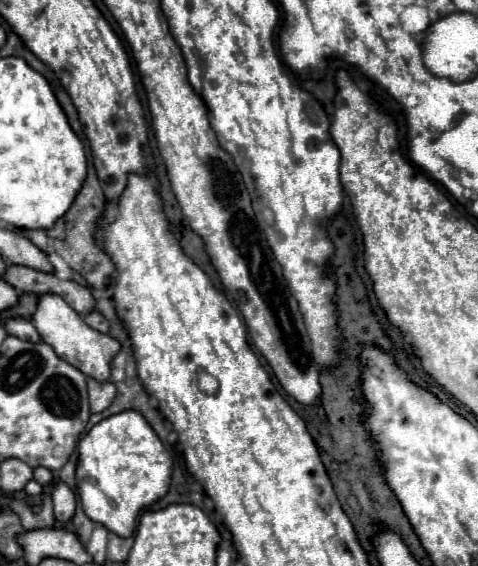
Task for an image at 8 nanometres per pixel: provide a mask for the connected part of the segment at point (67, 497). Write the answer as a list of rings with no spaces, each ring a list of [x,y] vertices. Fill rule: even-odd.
[[[58,480],[54,486],[54,492],[52,492],[52,500],[54,500],[56,520],[62,524],[70,522],[74,516],[74,510],[76,510],[76,496],[74,496],[72,488],[66,482]]]

